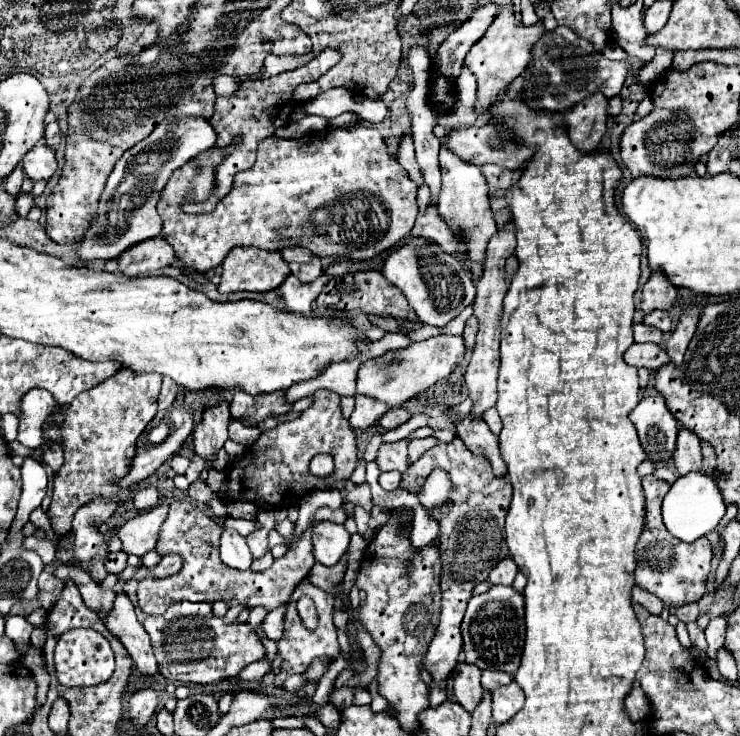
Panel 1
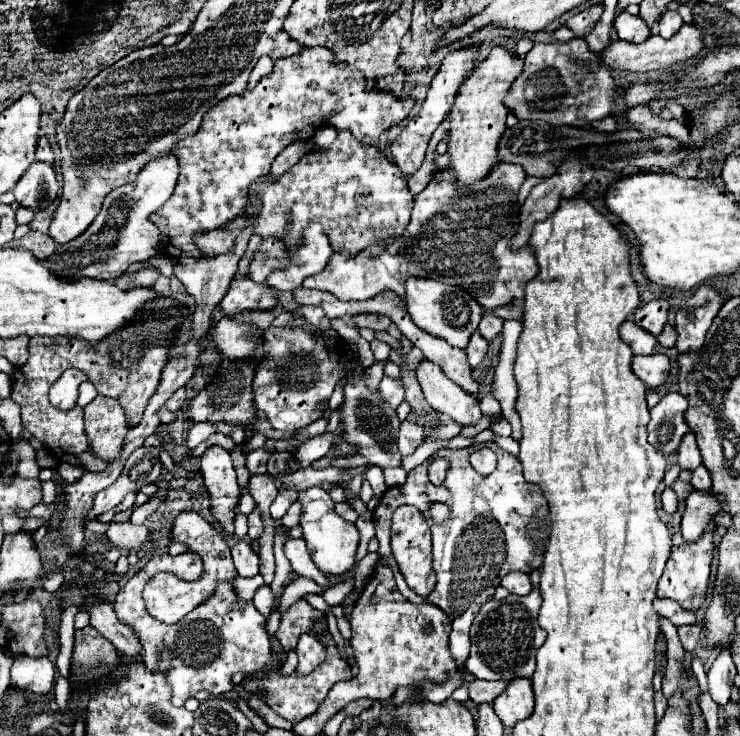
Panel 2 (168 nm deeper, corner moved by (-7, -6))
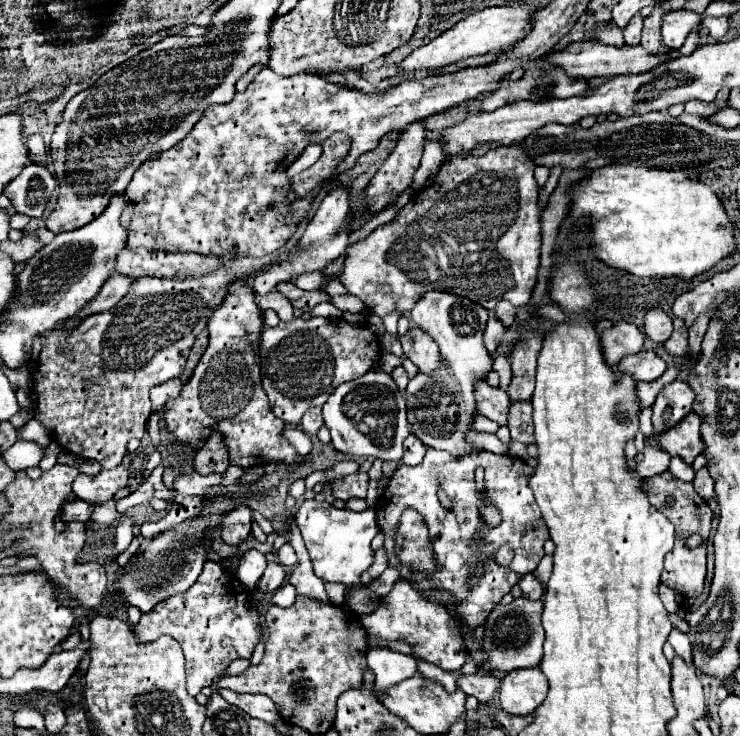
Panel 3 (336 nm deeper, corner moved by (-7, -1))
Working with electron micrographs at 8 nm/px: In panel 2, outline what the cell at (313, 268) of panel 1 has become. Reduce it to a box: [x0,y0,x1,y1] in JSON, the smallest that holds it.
[266,224,332,290]

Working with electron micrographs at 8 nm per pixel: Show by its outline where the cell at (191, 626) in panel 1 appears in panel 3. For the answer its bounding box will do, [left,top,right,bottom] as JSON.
[134,561,260,697]

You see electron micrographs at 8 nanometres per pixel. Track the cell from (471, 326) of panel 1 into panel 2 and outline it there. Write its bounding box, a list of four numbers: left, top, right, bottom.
[478,314,502,342]

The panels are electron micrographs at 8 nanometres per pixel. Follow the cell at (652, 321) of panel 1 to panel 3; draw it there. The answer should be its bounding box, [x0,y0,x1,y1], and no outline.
[664,319,692,357]

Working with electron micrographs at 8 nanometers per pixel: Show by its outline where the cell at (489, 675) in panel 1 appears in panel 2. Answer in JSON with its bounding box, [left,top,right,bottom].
[470,680,508,704]

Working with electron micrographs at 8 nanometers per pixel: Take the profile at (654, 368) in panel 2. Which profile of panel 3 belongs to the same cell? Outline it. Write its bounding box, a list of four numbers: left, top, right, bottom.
[616,351,666,381]

